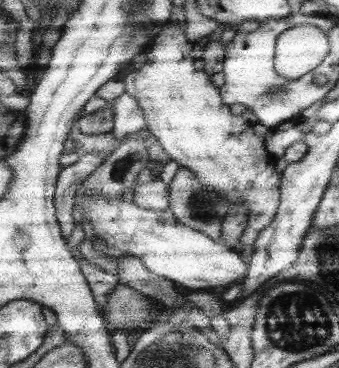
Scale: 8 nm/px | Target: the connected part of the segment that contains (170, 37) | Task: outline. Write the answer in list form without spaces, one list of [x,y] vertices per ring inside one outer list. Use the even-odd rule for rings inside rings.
[[[171,19],[169,27],[151,43],[149,51],[139,55],[129,67],[123,71],[125,91],[137,99],[141,109],[147,115],[149,133],[159,139],[171,159],[185,169],[191,169],[209,191],[219,193],[221,197],[229,199],[233,207],[243,203],[249,209],[249,225],[241,239],[241,245],[255,245],[263,229],[267,229],[275,217],[279,217],[279,207],[283,201],[283,173],[275,169],[275,161],[279,157],[271,155],[267,149],[267,139],[259,137],[241,115],[233,115],[231,107],[223,103],[223,91],[211,83],[211,75],[195,69],[195,43],[189,43],[185,37],[185,27]]]

